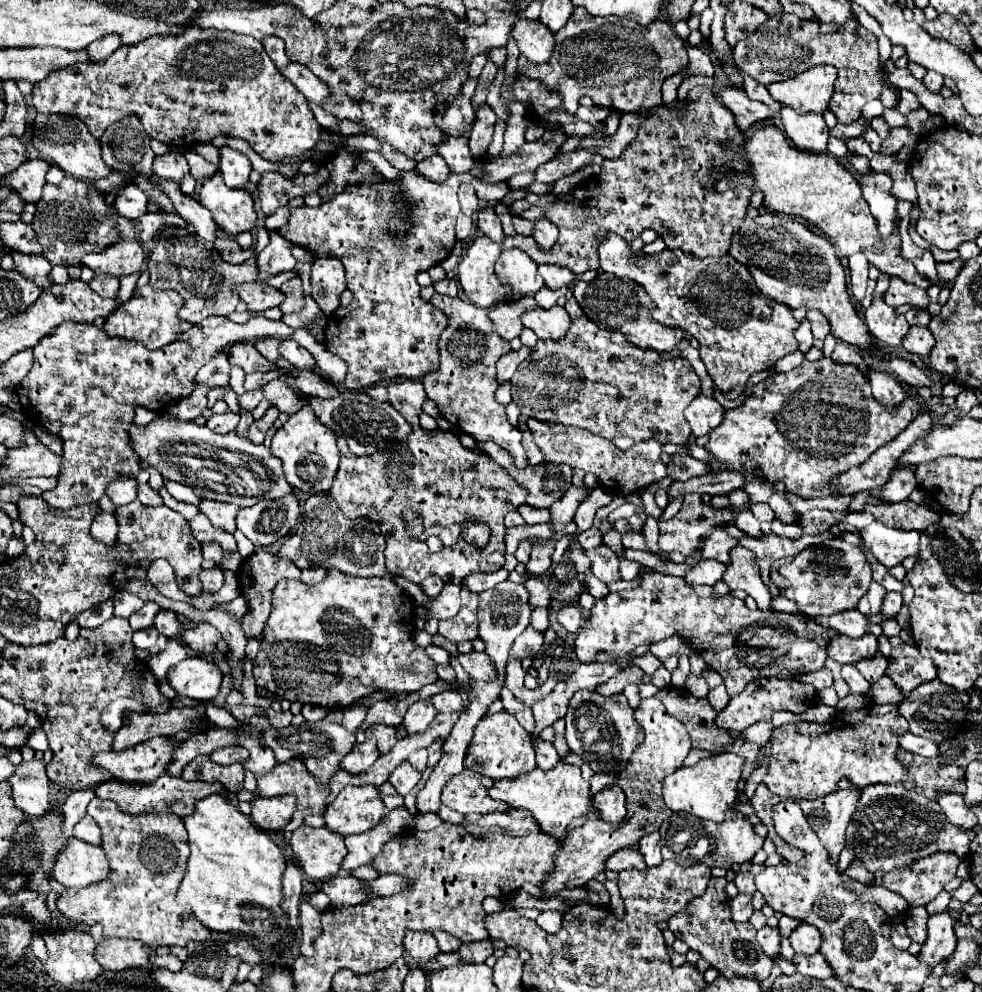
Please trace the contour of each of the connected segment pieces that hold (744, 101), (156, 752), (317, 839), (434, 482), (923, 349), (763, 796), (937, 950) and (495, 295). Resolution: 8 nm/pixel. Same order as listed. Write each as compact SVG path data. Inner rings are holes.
M723 86L719 92L719 98L729 106L729 110L733 112L737 126L741 132L747 132L753 124L763 122L763 120L771 120L775 118L775 112L767 106L763 106L761 102L753 102L749 100L743 90L737 90L735 86Z
M157 736L121 752L99 752L93 756L93 764L97 764L97 768L105 768L113 780L123 784L139 784L163 776L167 764L171 762L173 750L175 746L169 738Z
M301 826L293 832L291 848L299 866L313 880L335 876L347 856L343 836L337 836L327 828Z
M409 379L393 380L393 382L395 384L391 384L391 382L387 384L387 394L389 394L387 400L393 408L397 408L397 412L401 412L401 416L405 416L405 420L409 420L409 424L413 424L411 436L399 442L397 452L375 452L371 456L355 456L353 452L349 452L347 444L341 438L337 438L341 462L339 462L339 470L333 478L333 486L329 490L331 498L337 502L339 510L345 514L345 518L369 516L371 520L379 522L381 534L385 536L385 542L387 542L387 548L385 548L387 570L397 576L403 576L415 584L421 584L431 574L437 574L443 582L459 584L471 572L495 572L495 570L503 568L503 562L505 562L505 544L503 544L503 536L505 536L503 518L505 516L503 514L517 510L517 506L525 502L527 490L519 488L513 482L513 478L505 472L505 468L491 462L489 456L465 450L455 434L449 434L449 432L431 432L429 434L429 432L425 432L419 426L418 418L422 412L423 400L428 398L422 382ZM407 506L421 512L423 522L425 522L425 532L415 540L405 536L405 528L403 528L403 520L401 520L401 510ZM467 516L479 516L491 528L489 544L483 550L477 550L477 548L465 544L465 540L461 538L461 524L463 524L463 520L467 520ZM429 536L439 536L445 548L441 552L429 552L429 548L425 544L425 540Z
M911 326L903 340L903 348L917 356L927 356L931 352L933 344L935 344L935 340L925 326Z
M759 784L759 788L755 790L755 796L751 798L751 806L755 810L755 816L761 820L761 824L765 824L767 828L773 826L771 822L771 806L781 802L781 798L773 792L769 792L769 788L765 784Z
M941 912L929 918L929 934L921 952L917 954L921 962L935 968L941 960L953 954L953 948L957 942L955 932L953 932L953 922L955 918L951 918L947 912Z
M481 236L461 258L459 284L463 294L479 308L497 306L511 296L509 284L501 284L493 270L499 254L501 248L487 236Z

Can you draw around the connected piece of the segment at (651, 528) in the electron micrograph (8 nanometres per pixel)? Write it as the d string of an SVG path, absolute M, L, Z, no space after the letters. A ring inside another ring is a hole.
M647 518L645 522L645 528L643 528L643 536L645 536L645 552L651 552L655 554L659 560L663 562L669 562L669 556L659 548L658 538L659 538L659 528L658 519Z

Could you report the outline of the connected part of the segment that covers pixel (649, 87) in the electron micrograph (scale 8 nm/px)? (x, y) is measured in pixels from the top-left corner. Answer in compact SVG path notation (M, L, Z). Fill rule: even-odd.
M575 8L569 22L555 32L551 60L537 66L519 56L517 72L541 80L549 90L561 92L569 114L577 112L581 96L589 96L595 106L635 112L639 108L655 108L661 104L663 80L681 72L685 66L685 42L667 22L655 20L649 26L637 26L625 18L599 18L583 8Z

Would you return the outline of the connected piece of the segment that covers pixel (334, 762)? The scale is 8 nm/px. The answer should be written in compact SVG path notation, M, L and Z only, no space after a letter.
M303 722L301 726L287 726L285 730L265 730L263 732L263 740L265 744L275 752L277 760L291 760L291 758L301 758L305 762L305 766L309 768L309 772L317 778L317 782L321 784L329 784L331 776L339 770L339 760L343 760L343 756L347 752L351 752L353 744L357 742L355 734L345 730L341 724L329 724L329 722Z

